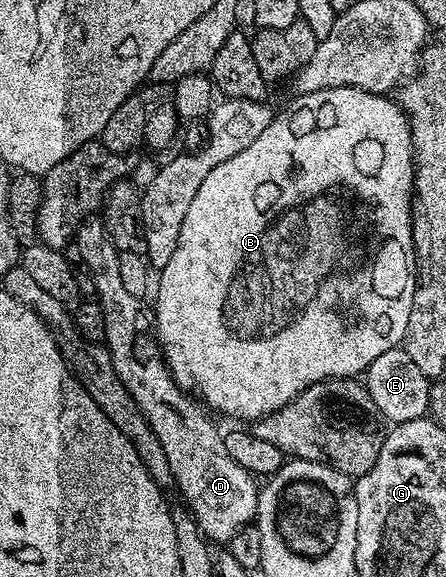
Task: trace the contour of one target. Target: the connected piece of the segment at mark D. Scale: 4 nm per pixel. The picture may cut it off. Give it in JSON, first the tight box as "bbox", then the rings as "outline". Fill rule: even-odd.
{"bbox":[73,218,260,544],"outline":[[[102,218],[84,219],[75,233],[73,247],[79,250],[91,274],[91,283],[95,286],[94,298],[103,311],[103,343],[113,357],[117,377],[121,377],[125,389],[129,389],[133,401],[137,401],[141,413],[161,441],[174,486],[179,486],[183,494],[182,502],[212,544],[230,544],[231,538],[258,516],[260,488],[255,487],[256,476],[241,469],[241,465],[229,457],[225,450],[224,432],[215,428],[212,412],[198,398],[190,399],[175,384],[178,383],[176,376],[161,358],[153,339],[151,344],[146,331],[150,332],[153,327],[152,312],[142,298],[124,288],[118,265],[120,250],[107,235],[107,226]]]}

